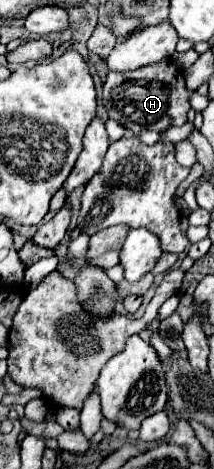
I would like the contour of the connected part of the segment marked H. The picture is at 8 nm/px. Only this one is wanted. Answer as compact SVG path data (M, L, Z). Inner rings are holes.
M161 59L133 71L109 71L103 85L103 103L109 117L123 123L133 133L139 133L141 129L161 131L171 125L187 123L191 95L193 91L187 89L183 71L171 59Z

